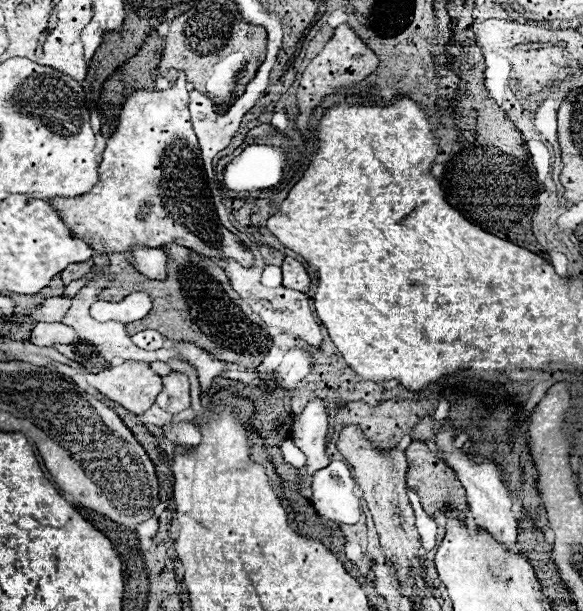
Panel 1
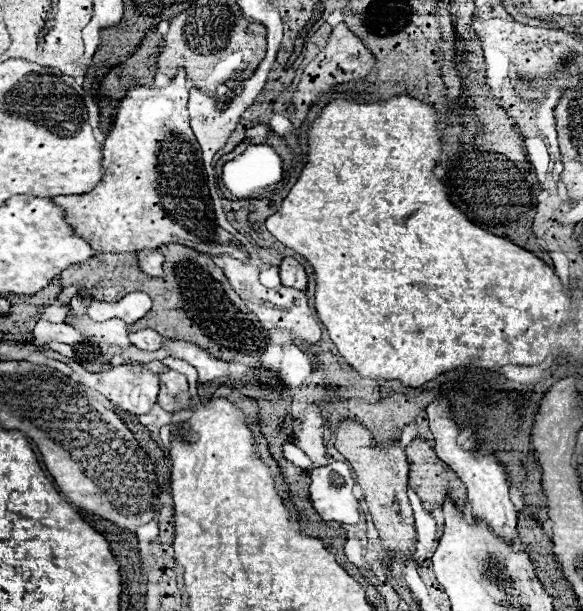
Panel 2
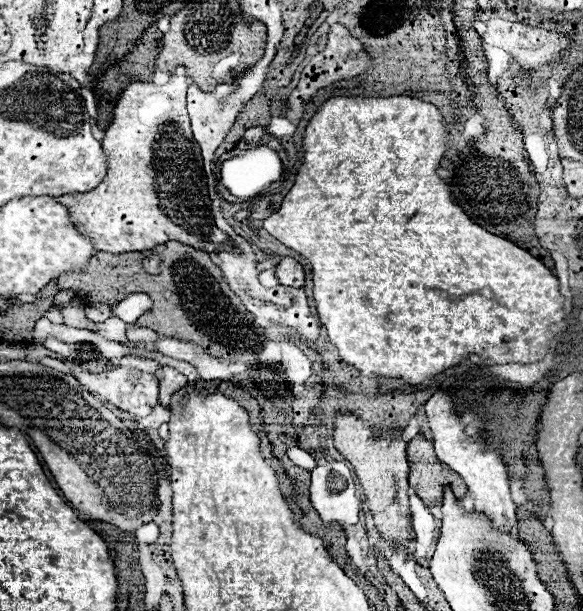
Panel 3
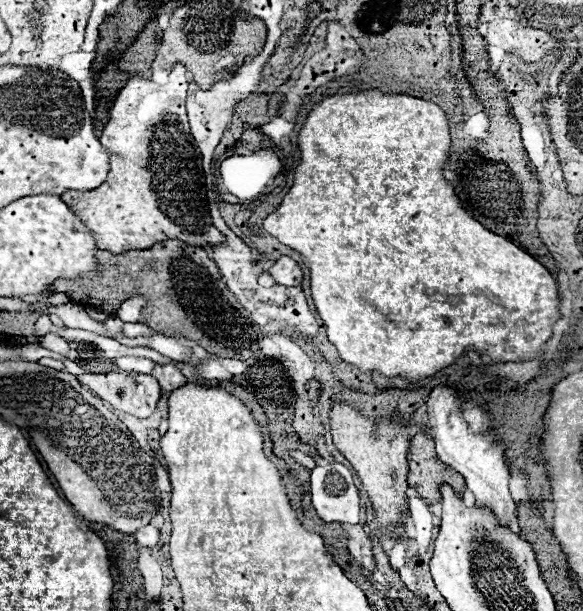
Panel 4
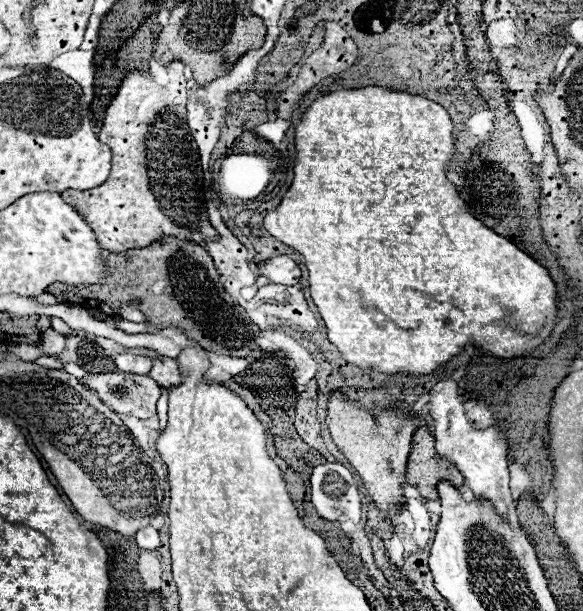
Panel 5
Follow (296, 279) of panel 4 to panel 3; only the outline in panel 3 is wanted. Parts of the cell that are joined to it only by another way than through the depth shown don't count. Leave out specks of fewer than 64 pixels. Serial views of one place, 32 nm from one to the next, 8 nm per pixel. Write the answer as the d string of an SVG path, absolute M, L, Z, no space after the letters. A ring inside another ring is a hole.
M284 256L274 266L274 274L276 274L276 278L278 278L278 282L282 286L302 288L302 284L304 284L304 270L302 270L302 266L294 258L290 258L290 256Z

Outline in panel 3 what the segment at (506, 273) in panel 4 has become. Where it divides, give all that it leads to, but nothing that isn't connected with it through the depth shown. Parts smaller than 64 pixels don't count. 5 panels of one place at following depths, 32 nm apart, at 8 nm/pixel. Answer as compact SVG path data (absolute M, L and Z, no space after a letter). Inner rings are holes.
M336 96L326 100L316 108L314 116L308 120L302 134L304 164L296 172L296 182L292 190L282 200L280 208L264 220L264 228L278 238L284 246L296 250L310 260L312 282L314 282L314 302L322 324L328 330L330 342L338 348L338 354L352 366L356 366L362 376L376 374L386 378L402 378L406 384L420 384L438 372L460 364L468 354L478 354L482 364L506 364L506 362L538 362L544 360L548 344L556 338L552 326L566 318L562 312L564 296L560 294L558 278L546 268L538 258L518 248L506 238L486 232L476 224L452 198L450 186L436 174L448 146L448 132L442 112L430 104L412 96Z

